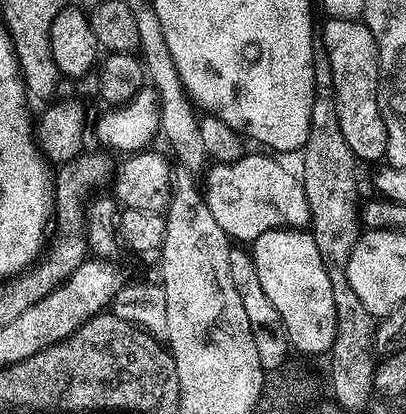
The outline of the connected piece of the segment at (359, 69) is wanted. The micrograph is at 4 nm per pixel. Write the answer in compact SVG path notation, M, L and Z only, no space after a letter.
M329 18L325 26L324 45L327 47L331 73L334 77L334 101L336 102L339 126L347 145L357 160L362 163L382 161L387 152L387 128L381 115L379 97L379 67L377 64L377 41L375 36L365 27L364 21L355 18Z

